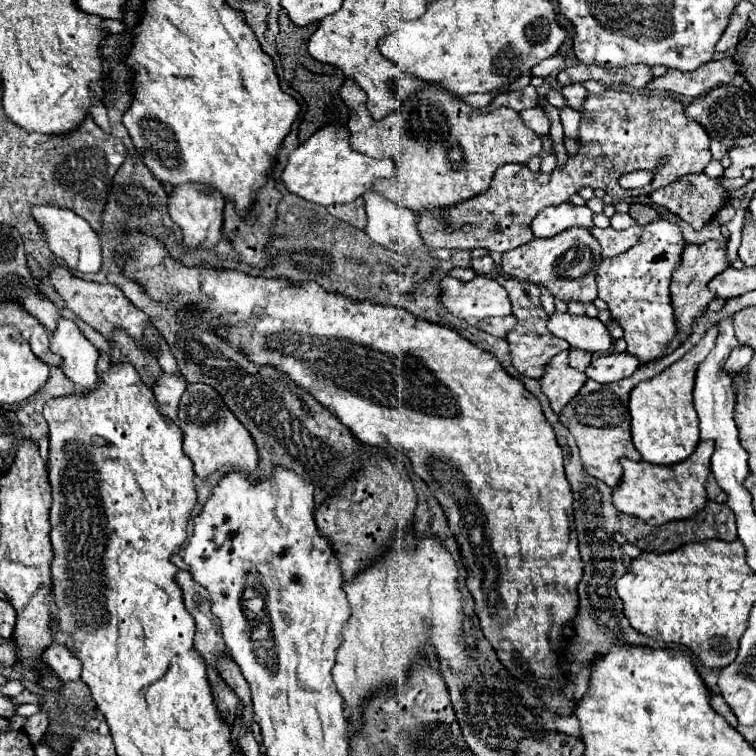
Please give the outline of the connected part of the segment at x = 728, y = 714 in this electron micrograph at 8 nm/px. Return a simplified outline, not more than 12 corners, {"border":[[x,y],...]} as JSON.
{"border":[[720,695],[710,699],[710,705],[732,727],[738,725],[732,709]]}

